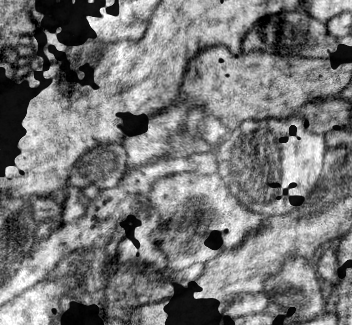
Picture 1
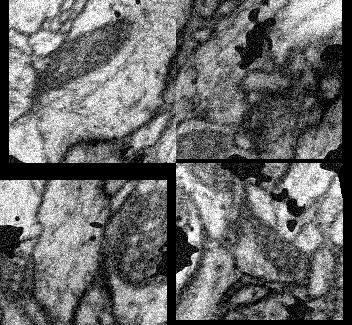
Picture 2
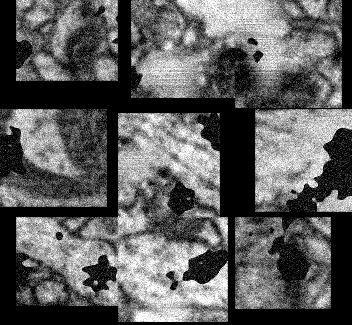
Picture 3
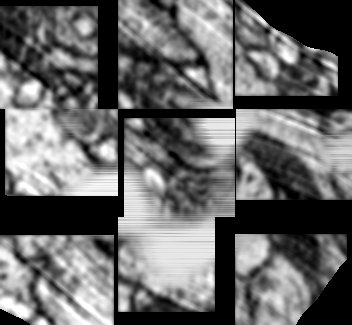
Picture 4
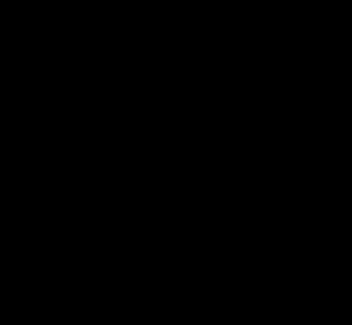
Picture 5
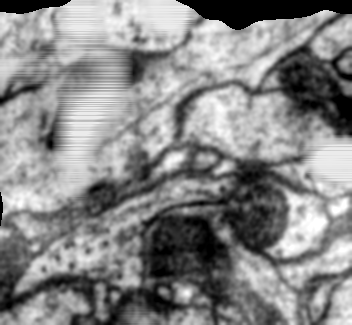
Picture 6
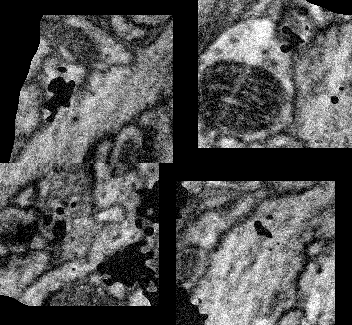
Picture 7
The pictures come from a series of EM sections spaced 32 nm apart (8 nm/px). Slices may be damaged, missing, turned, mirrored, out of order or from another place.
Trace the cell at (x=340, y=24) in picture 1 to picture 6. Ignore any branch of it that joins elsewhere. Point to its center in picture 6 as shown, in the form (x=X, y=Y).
(x=349, y=63)

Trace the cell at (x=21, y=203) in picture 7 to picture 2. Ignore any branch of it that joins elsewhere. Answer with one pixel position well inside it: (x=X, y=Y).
(x=331, y=84)

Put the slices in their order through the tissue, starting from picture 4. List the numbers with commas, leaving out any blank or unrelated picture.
4, 3, 7, 1, 2, 6

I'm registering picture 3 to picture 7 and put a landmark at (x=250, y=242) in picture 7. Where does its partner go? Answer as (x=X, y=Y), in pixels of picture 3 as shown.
(x=197, y=178)

